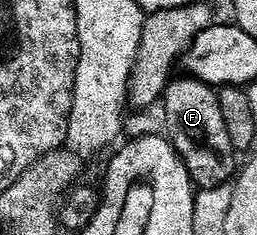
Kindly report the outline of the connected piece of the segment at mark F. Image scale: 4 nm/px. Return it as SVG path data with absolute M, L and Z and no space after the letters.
M191 77L173 78L164 90L163 107L164 123L168 126L166 138L175 149L176 156L186 165L193 184L197 188L220 187L224 182L227 184L237 167L232 160L232 142L230 133L226 133L226 121L222 118L217 88Z

